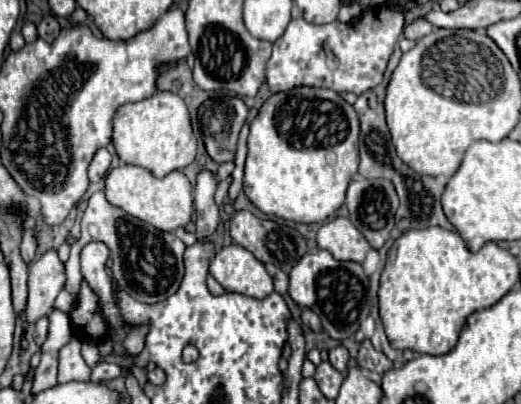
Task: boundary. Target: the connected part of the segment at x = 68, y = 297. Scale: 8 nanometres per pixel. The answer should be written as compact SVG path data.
M62 290L62 292L58 294L58 298L56 298L54 306L56 306L58 310L62 310L62 312L70 314L70 310L72 310L72 306L74 306L74 296L72 296L72 294L68 294L66 290Z

